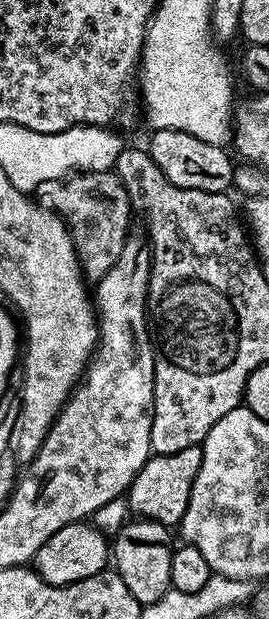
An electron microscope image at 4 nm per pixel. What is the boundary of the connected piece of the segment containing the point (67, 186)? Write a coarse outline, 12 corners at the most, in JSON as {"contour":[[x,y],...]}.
{"contour":[[116,174],[48,188],[90,280],[111,269],[131,204]]}

